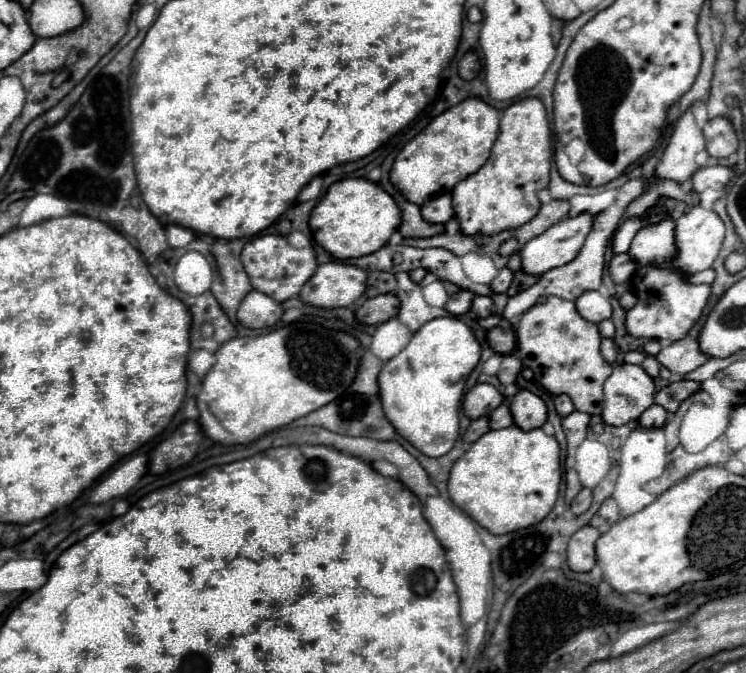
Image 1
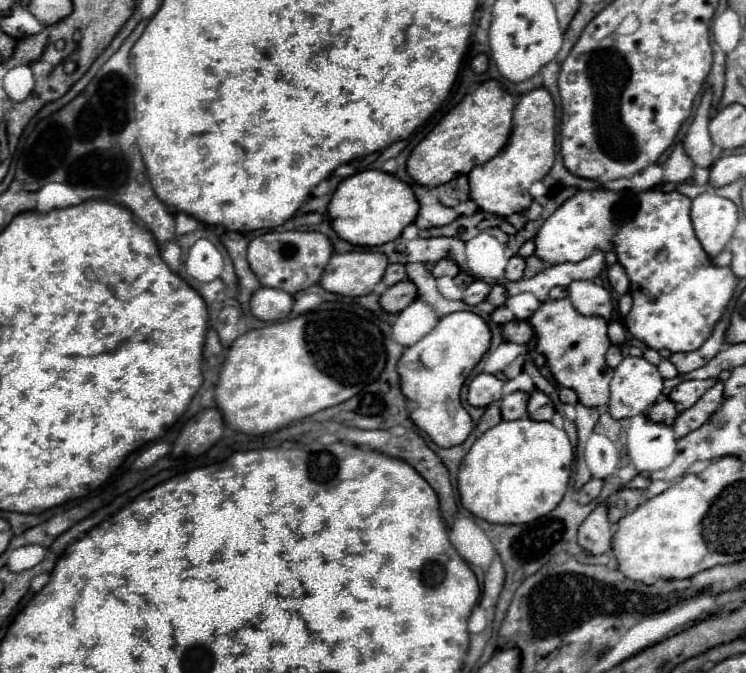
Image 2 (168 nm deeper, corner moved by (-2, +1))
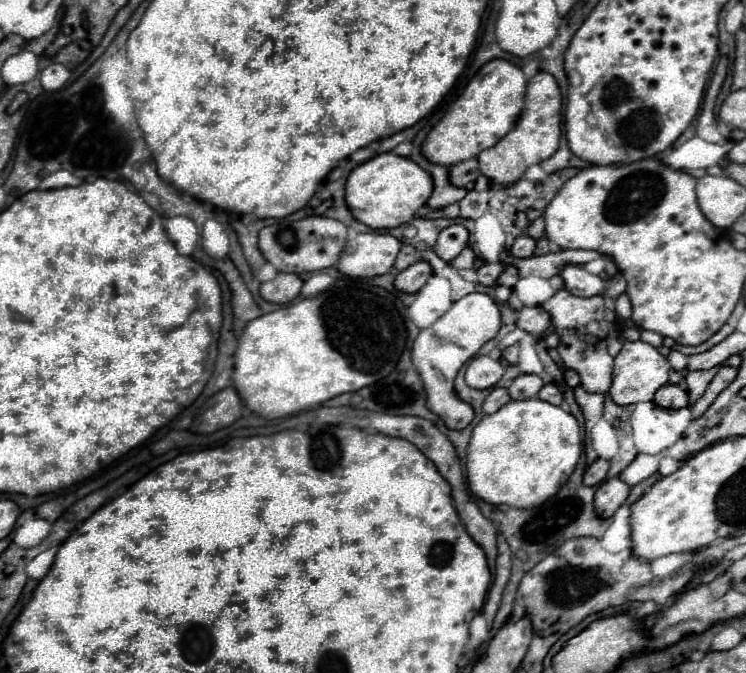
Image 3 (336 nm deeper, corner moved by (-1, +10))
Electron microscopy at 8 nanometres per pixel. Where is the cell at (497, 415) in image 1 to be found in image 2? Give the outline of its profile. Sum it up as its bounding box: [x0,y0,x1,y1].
[501,392,529,420]

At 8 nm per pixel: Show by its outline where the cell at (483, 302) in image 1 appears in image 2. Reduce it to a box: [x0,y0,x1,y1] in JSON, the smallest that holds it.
[487,284,507,308]

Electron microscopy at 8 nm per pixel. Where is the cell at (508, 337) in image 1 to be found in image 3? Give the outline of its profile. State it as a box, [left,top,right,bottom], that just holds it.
[516,307,550,337]

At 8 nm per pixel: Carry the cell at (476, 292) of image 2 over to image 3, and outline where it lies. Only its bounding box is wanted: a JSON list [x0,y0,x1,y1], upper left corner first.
[476,263,502,287]

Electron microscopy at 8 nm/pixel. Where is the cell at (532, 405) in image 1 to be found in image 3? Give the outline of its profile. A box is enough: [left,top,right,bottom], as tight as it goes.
[538,383,562,405]

